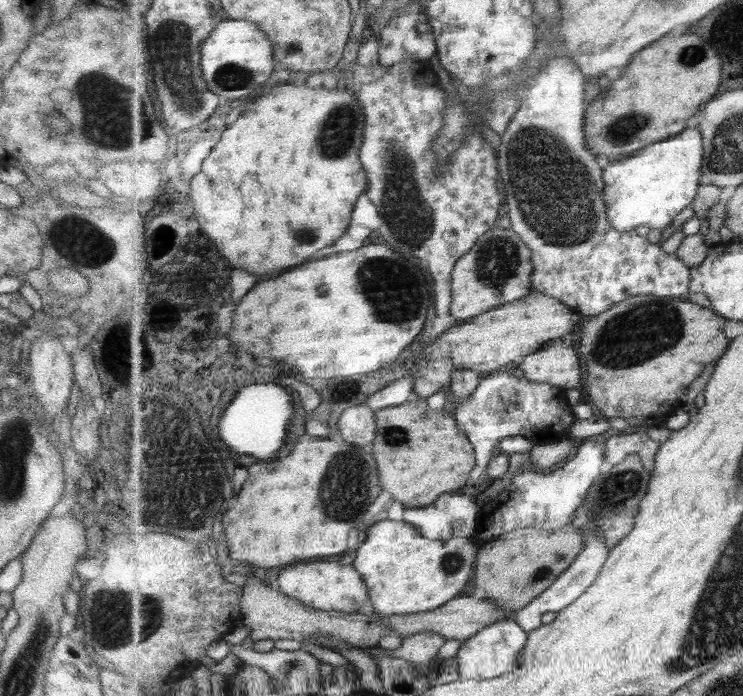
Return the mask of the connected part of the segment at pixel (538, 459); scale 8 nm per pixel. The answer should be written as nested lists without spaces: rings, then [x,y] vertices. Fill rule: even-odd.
[[[573,440],[535,445],[530,451],[529,467],[541,472],[553,472],[562,462],[569,462],[576,454]]]

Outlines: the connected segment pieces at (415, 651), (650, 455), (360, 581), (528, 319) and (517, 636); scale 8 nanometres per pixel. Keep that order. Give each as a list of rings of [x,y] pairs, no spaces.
[[[422,632],[403,639],[403,646],[401,648],[388,650],[377,646],[364,651],[371,657],[386,654],[386,656],[392,656],[393,658],[425,664],[426,672],[427,664],[430,664],[431,660],[439,654],[439,650],[445,646],[445,640],[446,638],[443,635]]]
[[[647,432],[613,436],[605,442],[606,465],[614,467],[625,461],[631,454],[637,454],[645,469],[653,474],[659,449],[661,449],[661,444],[651,440]]]
[[[311,562],[299,566],[287,566],[281,576],[275,576],[274,583],[278,590],[303,602],[308,607],[324,611],[376,614],[374,602],[371,600],[370,590],[364,578],[353,568],[339,562]]]
[[[533,290],[529,296],[502,307],[476,316],[474,319],[459,322],[430,343],[431,354],[427,365],[414,370],[414,393],[425,399],[441,390],[441,386],[451,386],[454,370],[459,367],[475,369],[482,378],[503,370],[507,364],[521,364],[525,356],[541,350],[545,342],[561,336],[570,336],[584,316],[575,312],[564,302]]]
[[[515,618],[501,620],[483,628],[463,642],[456,654],[460,674],[465,679],[491,680],[513,672],[520,665],[520,658],[528,641],[528,632]]]

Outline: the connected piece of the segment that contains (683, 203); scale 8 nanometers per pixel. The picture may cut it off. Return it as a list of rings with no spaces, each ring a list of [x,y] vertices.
[[[694,125],[681,134],[650,144],[629,158],[604,163],[608,217],[617,232],[631,232],[637,226],[665,228],[696,199],[702,184],[704,138]]]

